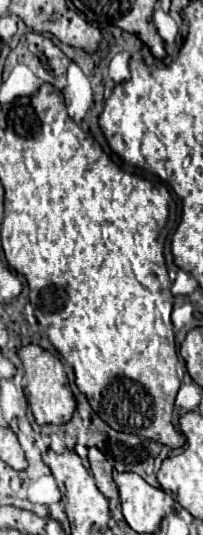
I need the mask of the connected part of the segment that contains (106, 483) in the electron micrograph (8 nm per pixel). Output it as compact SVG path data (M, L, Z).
M91 447L89 449L89 463L91 463L91 473L95 477L95 483L99 487L99 491L111 501L111 503L117 503L119 501L119 491L117 491L117 485L111 477L111 463L105 459L105 455L97 449L97 447Z

